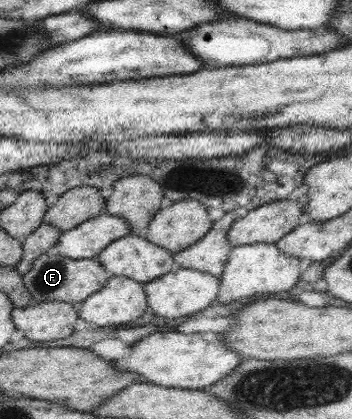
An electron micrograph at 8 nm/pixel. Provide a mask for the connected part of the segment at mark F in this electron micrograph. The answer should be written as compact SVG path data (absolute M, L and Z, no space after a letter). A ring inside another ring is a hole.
M52 247L33 261L22 279L29 295L32 296L32 304L43 301L65 301L77 307L92 293L100 291L110 276L111 273L107 272L96 258L70 259L62 257L60 253L56 253L56 248Z

